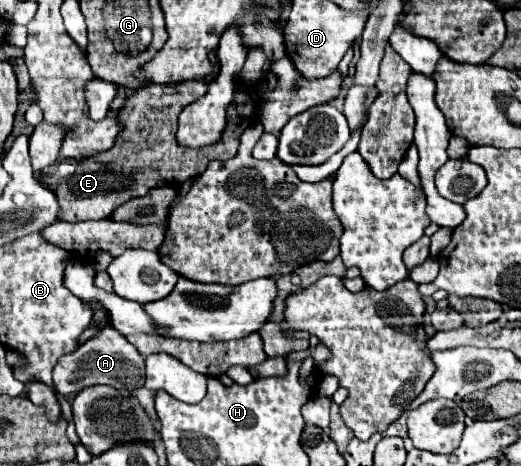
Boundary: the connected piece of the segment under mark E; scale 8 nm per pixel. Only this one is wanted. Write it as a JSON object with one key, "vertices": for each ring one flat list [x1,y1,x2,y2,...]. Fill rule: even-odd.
{"vertices":[[150,84,138,92,134,92,128,102,116,112,120,124,132,130,132,138,138,142,124,140,126,136,118,136,112,150,94,154,92,158,84,158,84,162,54,162,48,166,50,170,42,172,40,182,46,184,60,202,60,220,66,222,80,222,80,220,100,220,108,218,112,210,130,198,144,196,150,188,156,186,170,186,174,182,184,182,188,178,200,176,212,160,226,160,232,158,240,144,240,134,248,124,252,124,258,116,242,118,240,128,224,130,222,140,206,146,202,150,182,148,176,142,176,128,178,128,178,114,180,110,200,98,206,88,162,88]]}

